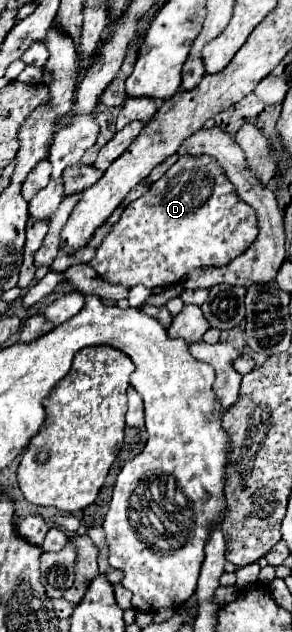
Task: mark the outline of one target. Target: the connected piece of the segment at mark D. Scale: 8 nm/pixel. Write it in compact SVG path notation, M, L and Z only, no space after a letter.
M180 156L144 196L124 208L112 232L96 248L90 266L110 284L166 288L194 268L228 264L256 236L256 212L238 198L224 170L210 156Z

